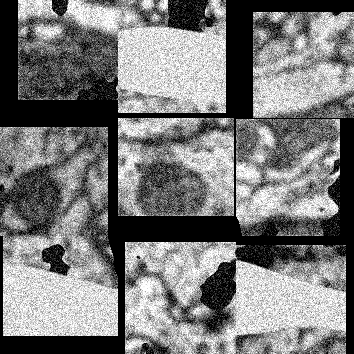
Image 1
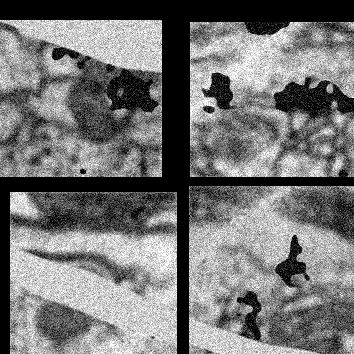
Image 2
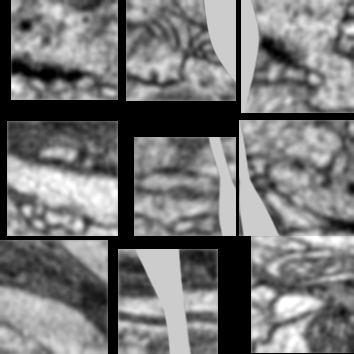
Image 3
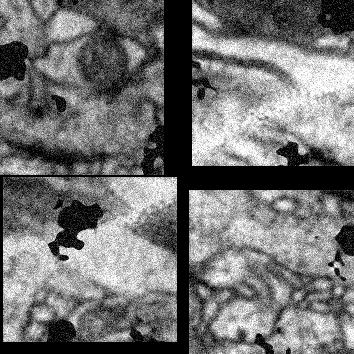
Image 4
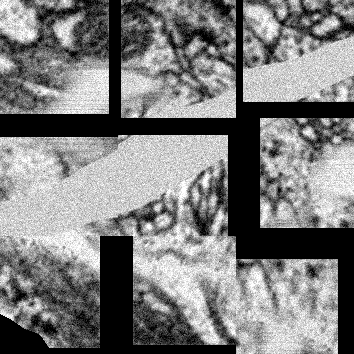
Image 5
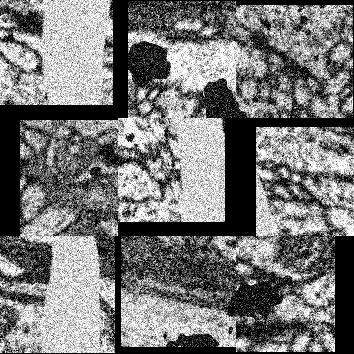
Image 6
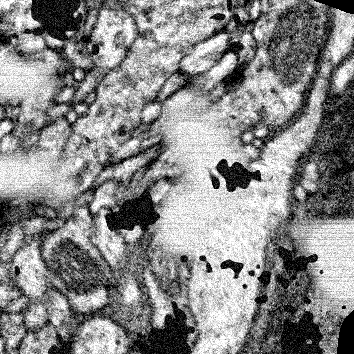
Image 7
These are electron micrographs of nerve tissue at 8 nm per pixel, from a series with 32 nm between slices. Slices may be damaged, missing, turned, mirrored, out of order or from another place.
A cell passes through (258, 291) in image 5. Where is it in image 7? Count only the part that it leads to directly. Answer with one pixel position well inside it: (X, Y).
(200, 58)

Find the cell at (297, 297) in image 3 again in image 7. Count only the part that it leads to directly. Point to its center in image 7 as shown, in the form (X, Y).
(102, 237)

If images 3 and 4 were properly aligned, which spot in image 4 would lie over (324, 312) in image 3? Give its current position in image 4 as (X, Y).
(96, 34)

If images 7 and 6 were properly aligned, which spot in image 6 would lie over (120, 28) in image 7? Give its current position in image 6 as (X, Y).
(133, 124)

